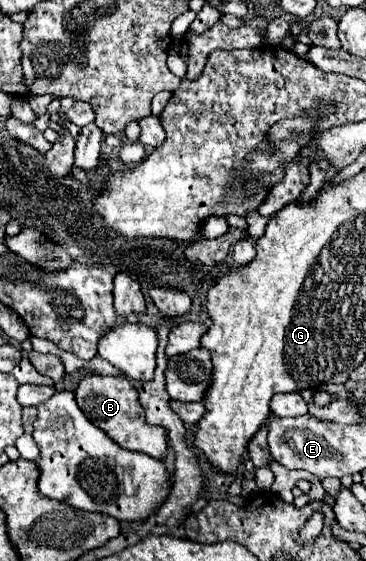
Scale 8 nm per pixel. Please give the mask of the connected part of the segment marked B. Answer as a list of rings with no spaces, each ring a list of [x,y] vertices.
[[[85,376],[75,388],[75,400],[83,414],[109,438],[113,438],[121,448],[143,452],[157,460],[161,460],[167,454],[167,430],[161,426],[147,424],[145,410],[141,408],[137,398],[137,390],[123,376]]]

